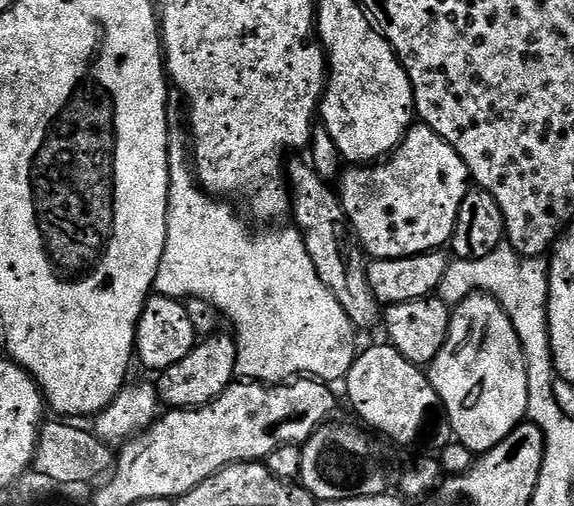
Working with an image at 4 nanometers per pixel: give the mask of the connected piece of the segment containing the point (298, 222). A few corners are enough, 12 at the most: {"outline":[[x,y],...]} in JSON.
{"outline":[[288,161],[291,220],[354,329],[378,327],[365,250],[340,195]]}

